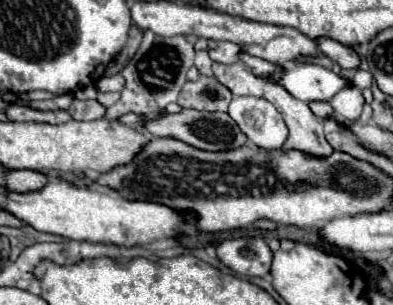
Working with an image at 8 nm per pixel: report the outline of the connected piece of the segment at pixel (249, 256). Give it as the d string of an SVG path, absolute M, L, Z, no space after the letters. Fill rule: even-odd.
M262 237L226 239L216 247L218 259L232 271L248 277L264 277L270 271L272 251Z

